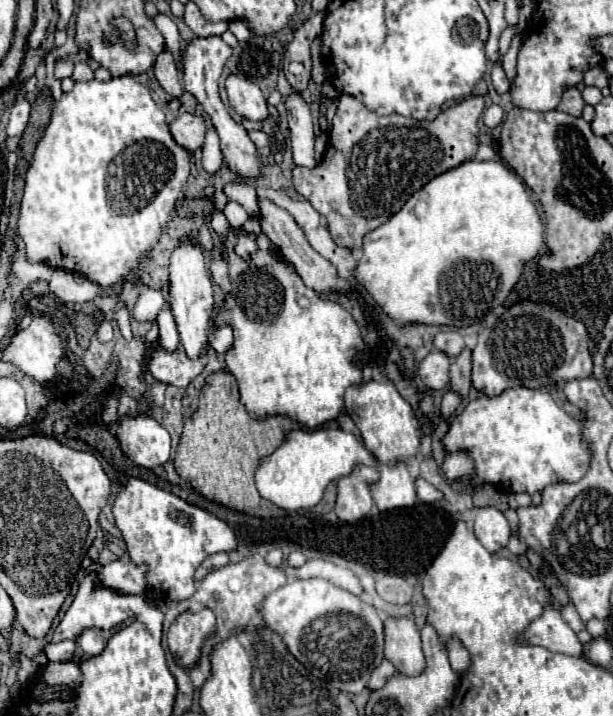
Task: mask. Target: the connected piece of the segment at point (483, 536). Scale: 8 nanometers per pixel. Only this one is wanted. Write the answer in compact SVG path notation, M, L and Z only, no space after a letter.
M492 506L476 508L474 532L476 538L482 542L482 546L490 552L500 552L502 548L506 548L510 538L510 526L506 516Z

